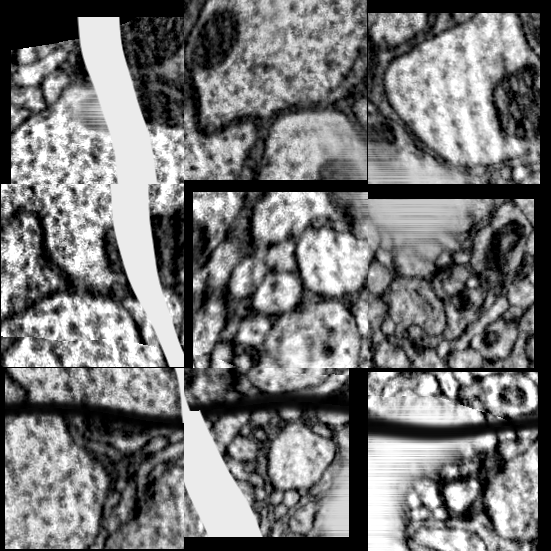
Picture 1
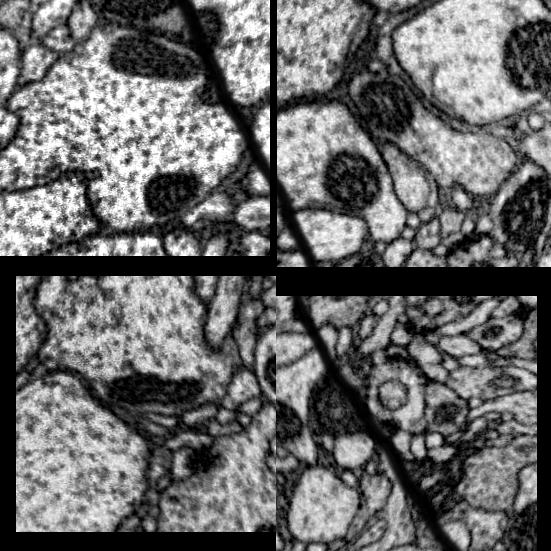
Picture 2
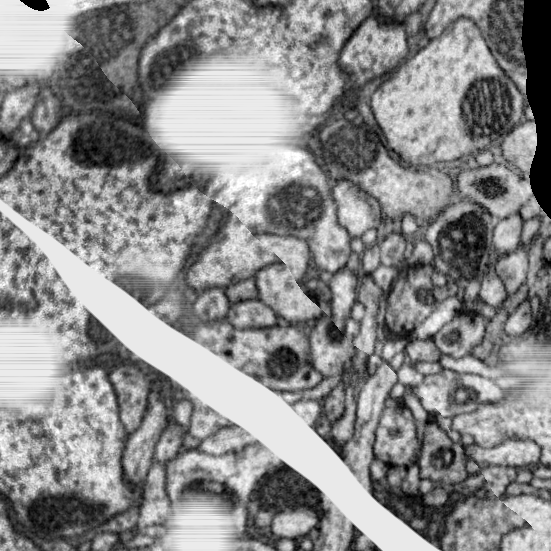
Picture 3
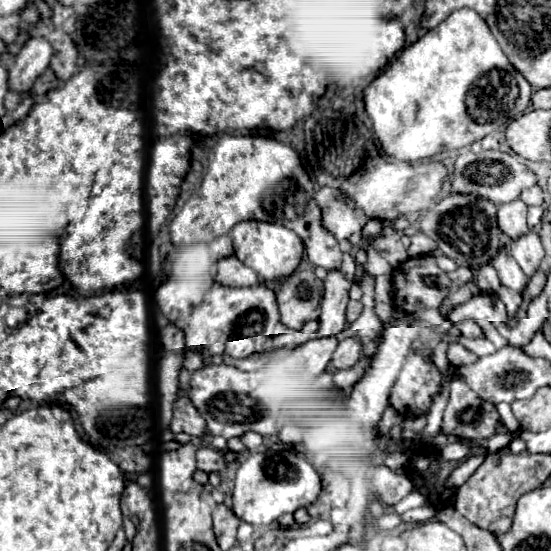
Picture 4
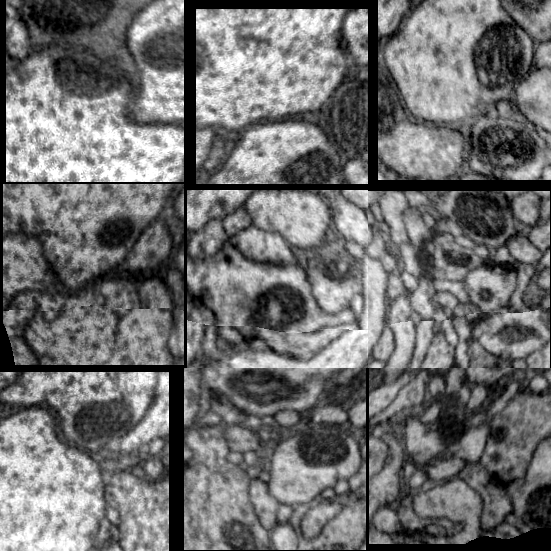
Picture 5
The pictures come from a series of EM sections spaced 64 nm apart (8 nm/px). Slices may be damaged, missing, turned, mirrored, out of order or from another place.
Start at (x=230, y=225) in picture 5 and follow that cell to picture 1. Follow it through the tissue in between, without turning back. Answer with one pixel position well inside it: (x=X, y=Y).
(x=277, y=258)

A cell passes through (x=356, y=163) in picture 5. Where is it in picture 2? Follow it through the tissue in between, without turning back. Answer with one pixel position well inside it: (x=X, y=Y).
(x=411, y=186)

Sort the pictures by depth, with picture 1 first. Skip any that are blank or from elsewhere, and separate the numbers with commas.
1, 2, 3, 4, 5

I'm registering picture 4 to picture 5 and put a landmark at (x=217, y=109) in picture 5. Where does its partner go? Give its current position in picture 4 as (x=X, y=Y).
(x=185, y=114)

